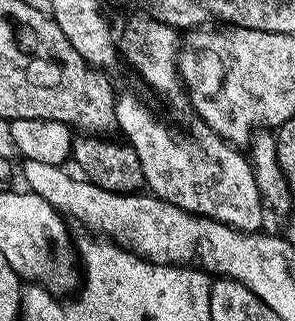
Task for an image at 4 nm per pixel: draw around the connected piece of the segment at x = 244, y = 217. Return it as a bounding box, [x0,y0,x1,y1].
[116,95,267,232]

